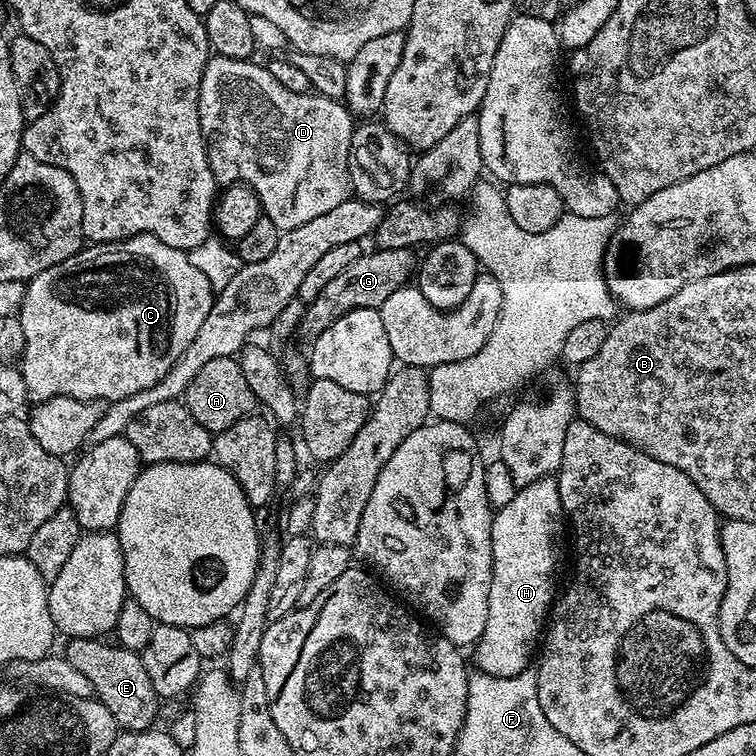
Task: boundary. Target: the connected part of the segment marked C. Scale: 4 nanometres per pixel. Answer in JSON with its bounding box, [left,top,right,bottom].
[18,236,214,402]

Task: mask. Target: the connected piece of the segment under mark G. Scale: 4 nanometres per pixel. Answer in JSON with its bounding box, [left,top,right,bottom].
[298,248,418,342]

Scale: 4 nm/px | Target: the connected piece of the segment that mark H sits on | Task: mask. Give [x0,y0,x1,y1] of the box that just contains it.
[474,476,564,678]

